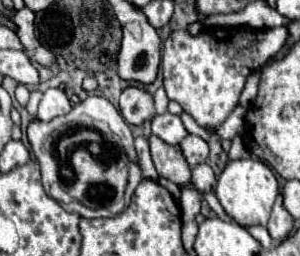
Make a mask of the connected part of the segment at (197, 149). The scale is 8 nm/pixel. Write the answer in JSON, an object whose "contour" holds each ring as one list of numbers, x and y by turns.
{"contour":[[185,136,183,142,179,144,183,154,185,154,185,160,189,162,189,166,195,166,195,164,201,164,207,160,209,156,209,144,201,138,201,136]]}

